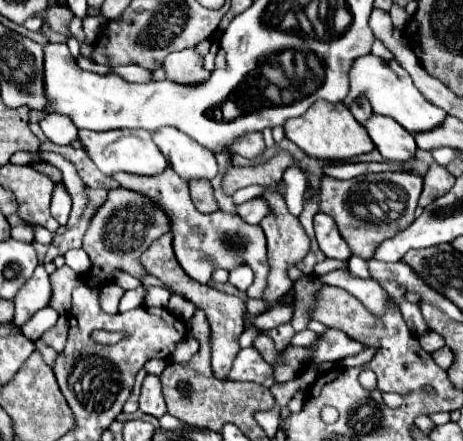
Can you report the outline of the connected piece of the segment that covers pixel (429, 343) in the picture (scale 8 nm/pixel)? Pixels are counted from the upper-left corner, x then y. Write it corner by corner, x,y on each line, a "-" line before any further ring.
425,333
425,335
421,335
419,337
419,343
421,343
421,347
425,349
425,351
437,351
437,349
441,349
443,345
445,345
445,341
441,339
441,335
437,335
437,333

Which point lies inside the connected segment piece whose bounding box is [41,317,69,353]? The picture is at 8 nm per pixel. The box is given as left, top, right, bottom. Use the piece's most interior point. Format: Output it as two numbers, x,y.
56,337

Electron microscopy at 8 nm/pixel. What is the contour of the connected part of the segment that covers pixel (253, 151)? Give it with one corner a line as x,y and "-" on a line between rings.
247,133
241,139
237,139
231,147
233,153
239,153
251,161
255,161
257,157
263,155
265,151
265,143
263,143
263,133

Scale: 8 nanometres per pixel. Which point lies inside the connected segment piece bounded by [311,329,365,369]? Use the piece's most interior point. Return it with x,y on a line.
334,345

